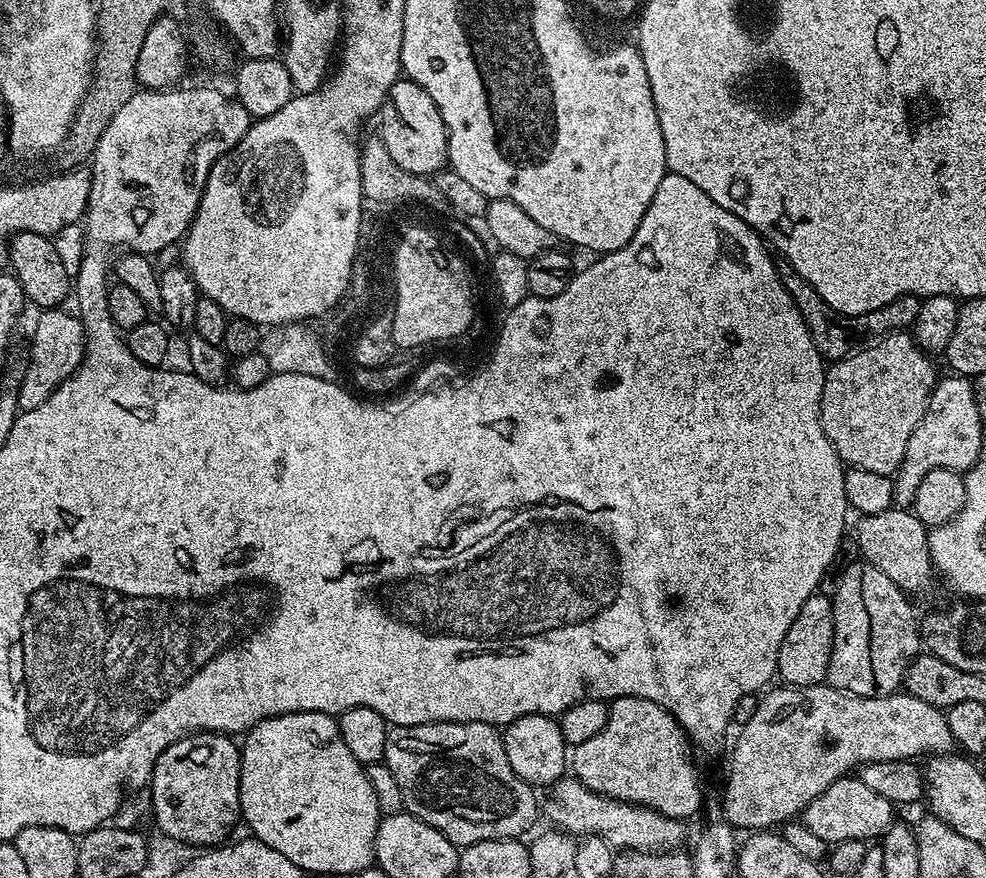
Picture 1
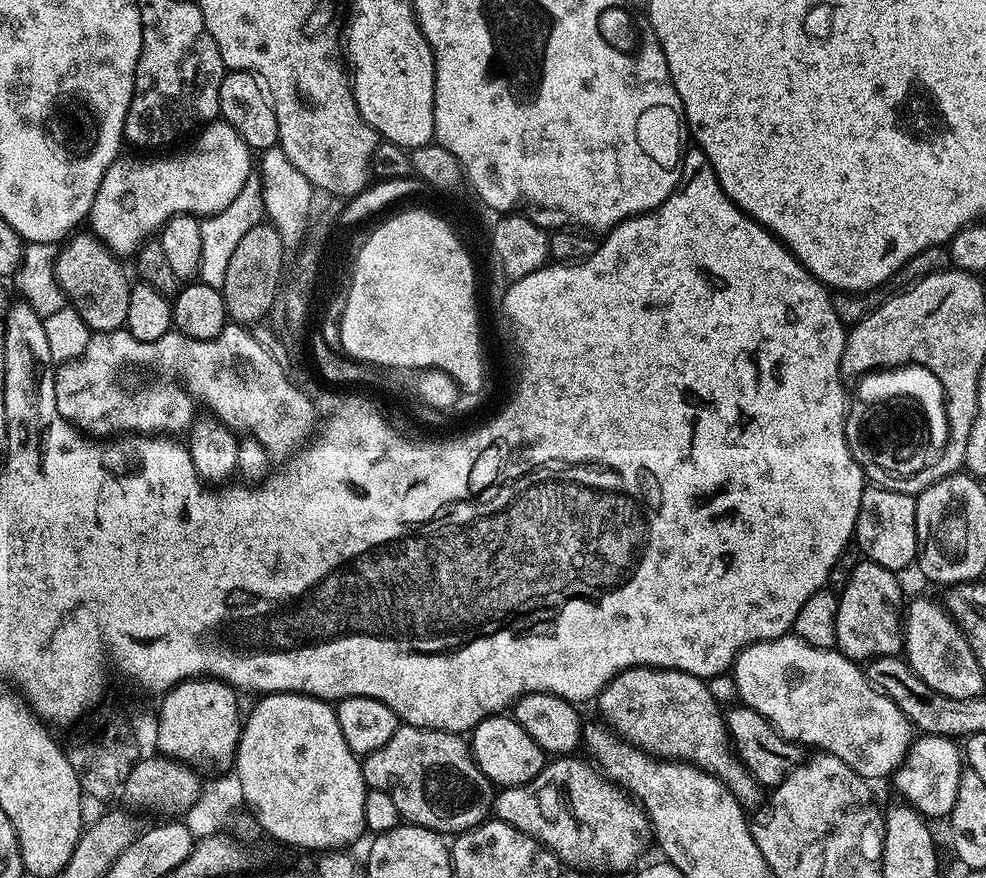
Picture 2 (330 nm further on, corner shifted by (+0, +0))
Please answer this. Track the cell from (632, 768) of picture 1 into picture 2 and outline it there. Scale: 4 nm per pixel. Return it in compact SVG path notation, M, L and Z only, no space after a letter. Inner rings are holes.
M625 668L600 691L599 704L605 716L601 717L630 744L661 758L695 764L718 777L745 806L761 803L761 785L736 755L721 705L710 698L710 690L701 677L673 668Z

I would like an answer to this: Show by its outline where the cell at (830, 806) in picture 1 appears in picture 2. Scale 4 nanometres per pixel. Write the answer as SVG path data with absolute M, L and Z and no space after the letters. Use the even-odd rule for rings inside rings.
M951 736L913 739L908 753L894 773L905 801L916 807L925 818L948 818L958 798L959 780L966 771L966 760L955 739Z

